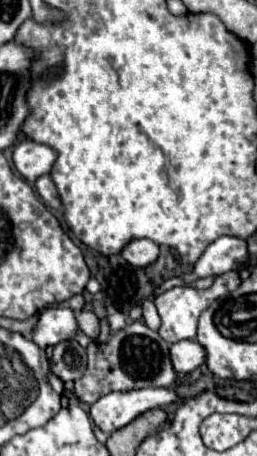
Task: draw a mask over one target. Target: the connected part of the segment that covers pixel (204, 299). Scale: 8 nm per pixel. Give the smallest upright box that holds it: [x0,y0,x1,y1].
[155,272,239,342]

